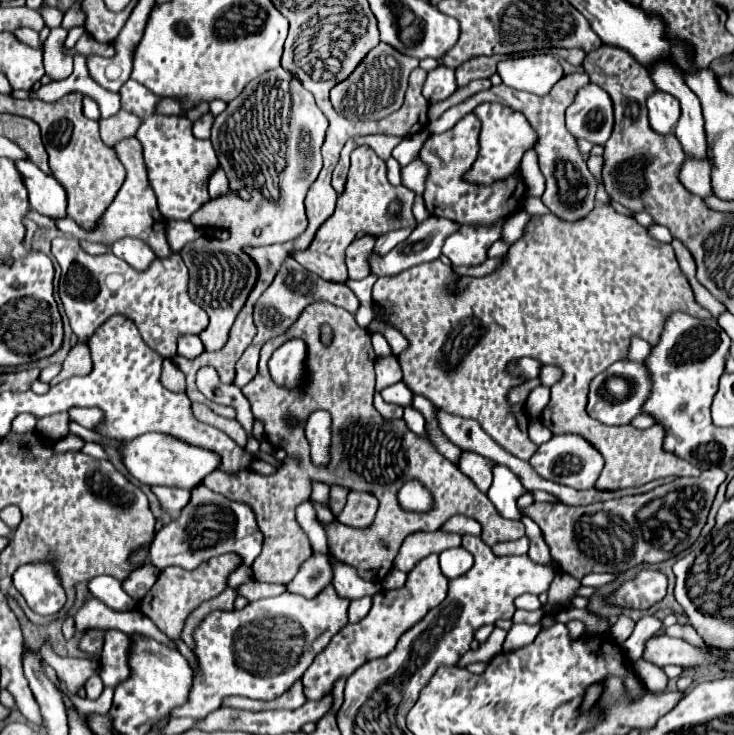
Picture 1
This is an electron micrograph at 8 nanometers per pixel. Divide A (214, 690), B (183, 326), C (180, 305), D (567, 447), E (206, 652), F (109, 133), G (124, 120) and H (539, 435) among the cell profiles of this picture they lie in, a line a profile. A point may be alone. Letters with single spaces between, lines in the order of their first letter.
A E
B C
D
F G
H

